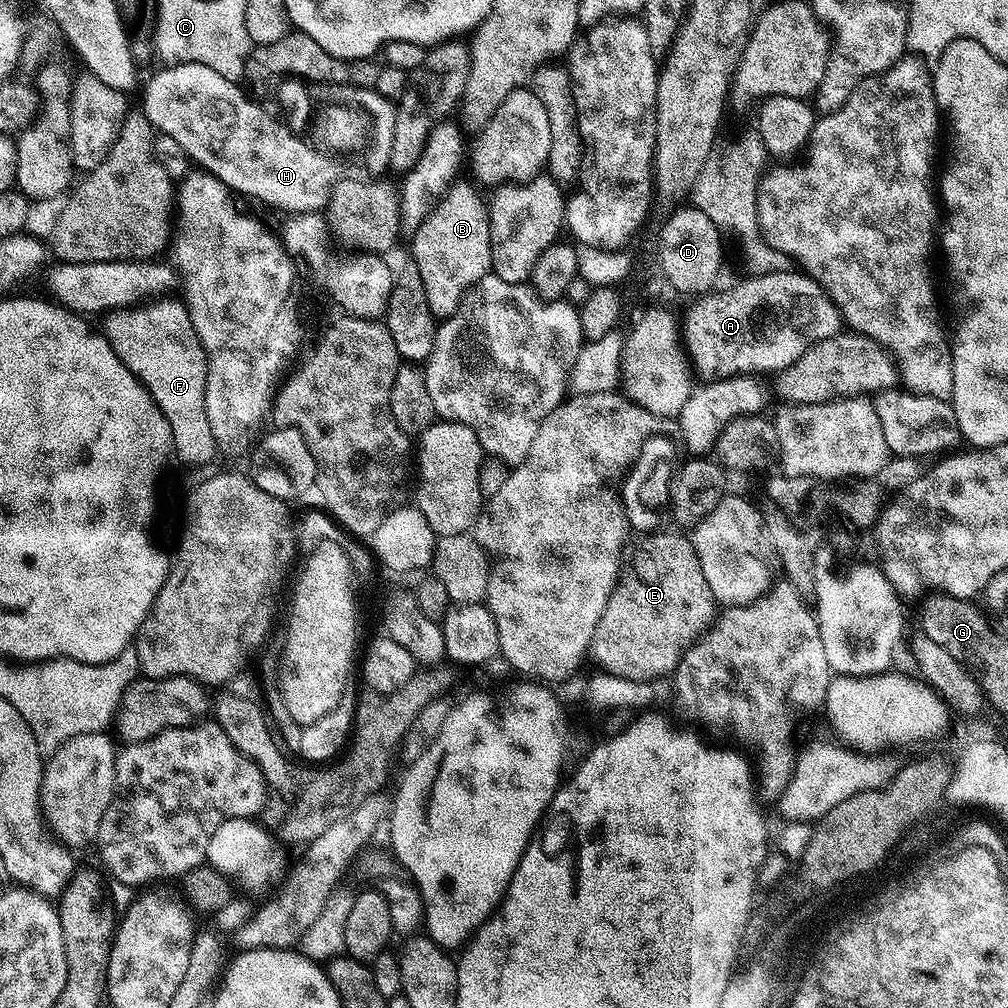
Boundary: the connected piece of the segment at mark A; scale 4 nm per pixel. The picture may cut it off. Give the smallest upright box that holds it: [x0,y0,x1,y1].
[684,270,842,380]

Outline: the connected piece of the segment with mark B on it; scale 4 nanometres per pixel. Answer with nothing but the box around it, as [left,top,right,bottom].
[410,179,492,318]

